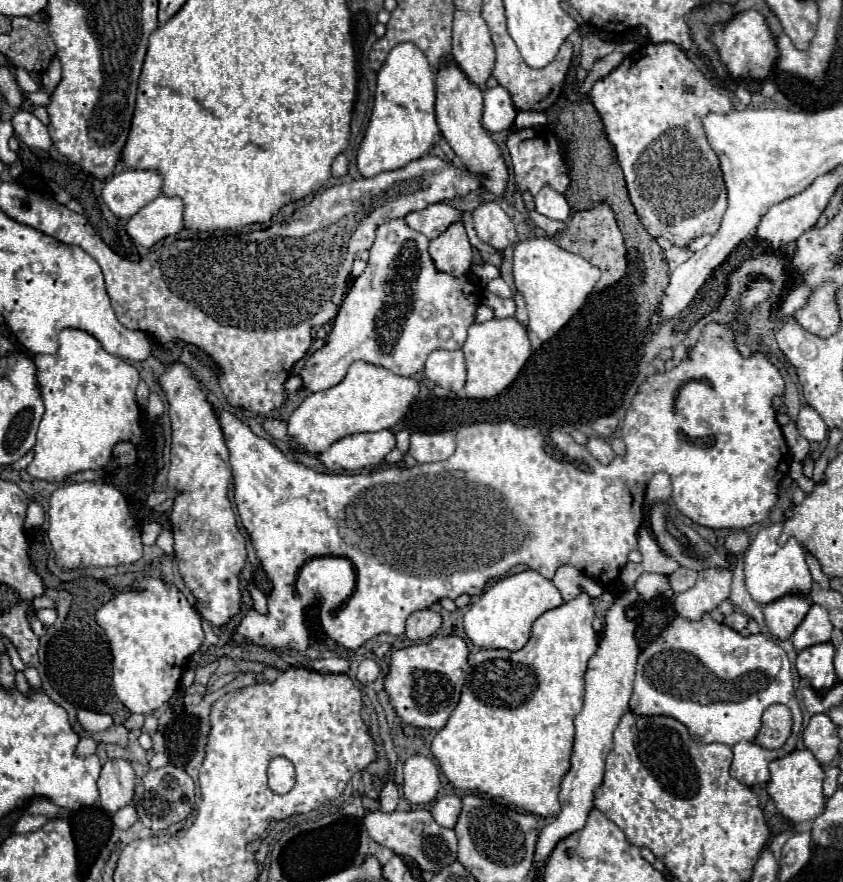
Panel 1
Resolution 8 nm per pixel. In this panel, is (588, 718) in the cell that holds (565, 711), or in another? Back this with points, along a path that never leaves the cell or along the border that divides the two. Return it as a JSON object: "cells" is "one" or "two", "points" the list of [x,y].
{"cells":"two","points":[[558,792],[560,791],[562,778],[570,769],[570,758],[575,738],[574,718],[583,708],[587,665],[592,656],[597,652],[600,639]]}

